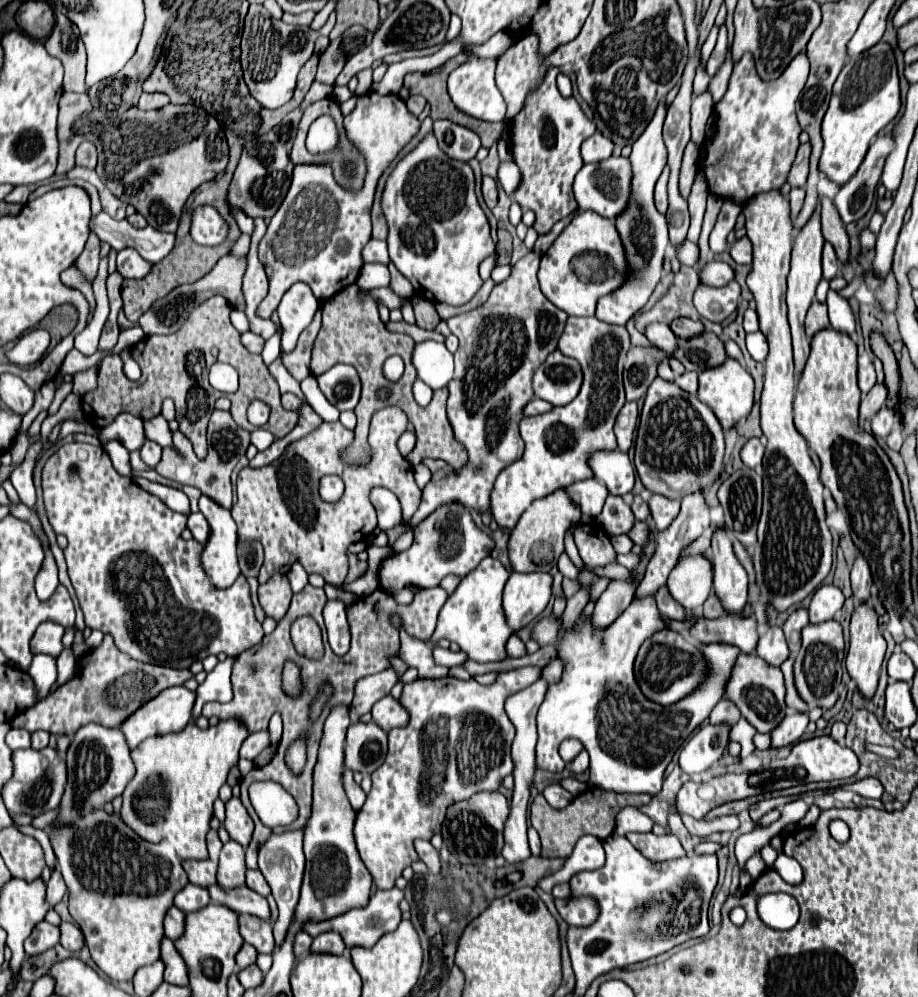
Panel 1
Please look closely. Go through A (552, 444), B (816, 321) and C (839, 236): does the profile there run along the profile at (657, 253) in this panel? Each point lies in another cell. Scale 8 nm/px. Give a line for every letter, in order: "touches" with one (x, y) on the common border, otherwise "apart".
A: touches (608, 322)
B: apart
C: apart

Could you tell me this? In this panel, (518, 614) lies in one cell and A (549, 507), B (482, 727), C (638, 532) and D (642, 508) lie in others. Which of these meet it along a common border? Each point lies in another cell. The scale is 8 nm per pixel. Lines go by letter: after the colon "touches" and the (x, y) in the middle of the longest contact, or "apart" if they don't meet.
A: touches (529, 572)
B: apart
C: apart
D: apart

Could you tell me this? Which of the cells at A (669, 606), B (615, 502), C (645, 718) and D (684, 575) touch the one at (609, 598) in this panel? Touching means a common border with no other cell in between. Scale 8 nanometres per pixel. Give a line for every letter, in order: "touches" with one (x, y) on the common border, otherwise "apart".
A: apart
B: apart
C: touches (612, 622)
D: apart

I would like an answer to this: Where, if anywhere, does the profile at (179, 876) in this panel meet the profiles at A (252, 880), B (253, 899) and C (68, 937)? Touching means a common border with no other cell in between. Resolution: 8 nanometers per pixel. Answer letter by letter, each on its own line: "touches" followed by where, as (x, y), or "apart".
A: apart
B: apart
C: touches (81, 931)

